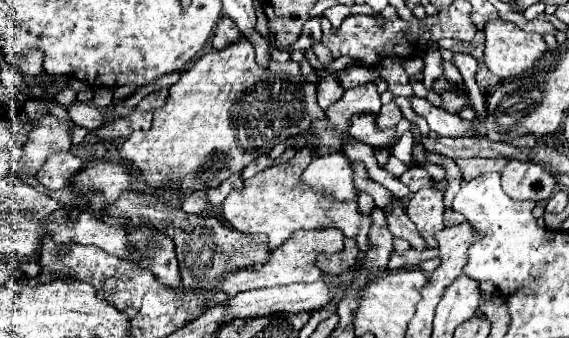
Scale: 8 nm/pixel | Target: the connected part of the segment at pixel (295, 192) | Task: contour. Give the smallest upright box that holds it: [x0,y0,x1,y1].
[222,148,370,250]

